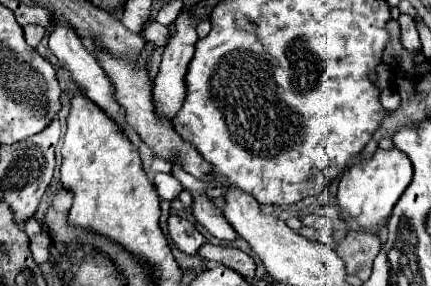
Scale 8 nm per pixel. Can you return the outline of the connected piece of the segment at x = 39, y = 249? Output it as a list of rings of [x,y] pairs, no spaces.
[[[41,232],[41,234],[39,233],[32,237],[30,241],[30,250],[37,266],[40,266],[49,259],[49,248],[51,243],[51,238],[44,232]]]

